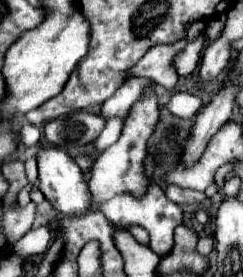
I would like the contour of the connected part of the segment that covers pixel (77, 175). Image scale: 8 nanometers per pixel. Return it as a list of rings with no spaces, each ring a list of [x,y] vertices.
[[[45,145],[37,149],[37,163],[39,163],[39,189],[47,197],[47,201],[63,215],[69,217],[83,217],[89,213],[91,207],[91,193],[89,185],[83,177],[83,171],[79,165],[69,157],[67,151],[55,145]]]

